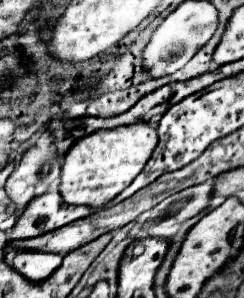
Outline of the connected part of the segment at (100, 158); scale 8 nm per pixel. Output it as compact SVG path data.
M150 124L118 126L114 130L98 130L74 142L62 166L60 194L66 204L104 208L142 172L158 142L158 132Z

